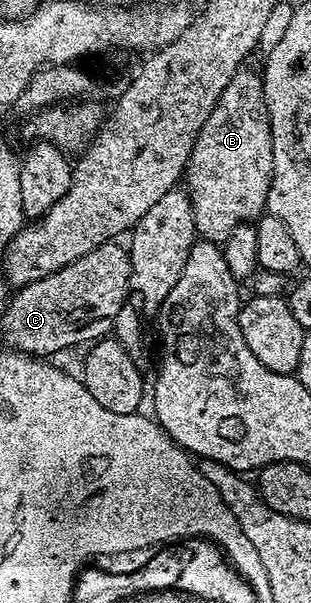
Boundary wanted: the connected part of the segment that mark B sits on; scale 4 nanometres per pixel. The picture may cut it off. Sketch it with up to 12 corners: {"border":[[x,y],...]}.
{"border":[[237,71],[183,176],[198,236],[266,214],[273,138],[258,72]]}

